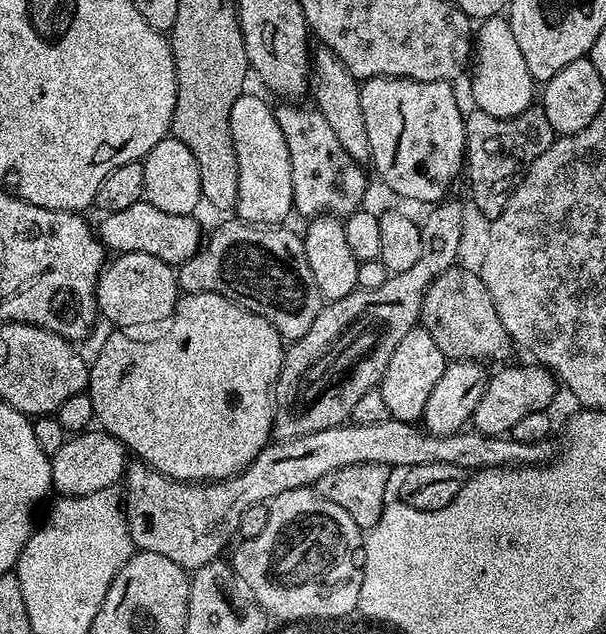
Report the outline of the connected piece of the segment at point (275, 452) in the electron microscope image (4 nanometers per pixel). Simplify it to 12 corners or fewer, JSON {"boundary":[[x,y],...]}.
{"boundary":[[347,423],[274,439],[235,477],[174,481],[126,466],[138,551],[193,571],[219,560],[240,515],[344,467],[551,460],[467,427]]}

